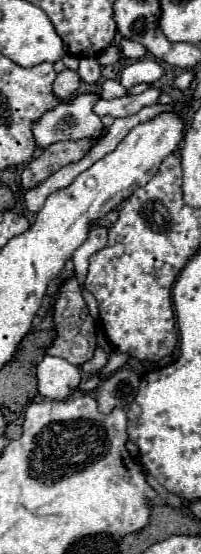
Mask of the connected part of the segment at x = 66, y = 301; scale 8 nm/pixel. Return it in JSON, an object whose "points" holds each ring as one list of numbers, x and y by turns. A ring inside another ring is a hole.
{"points":[[76,276,66,278,60,288,58,288,58,300,52,306,54,310,54,326,56,326,56,338,52,342,52,346,46,350,46,354,50,356,60,356,68,362,72,362,74,366,82,366,86,360,92,358,94,350,96,350,96,325,95,320,90,318,86,302,82,298,82,288,76,280]]}

